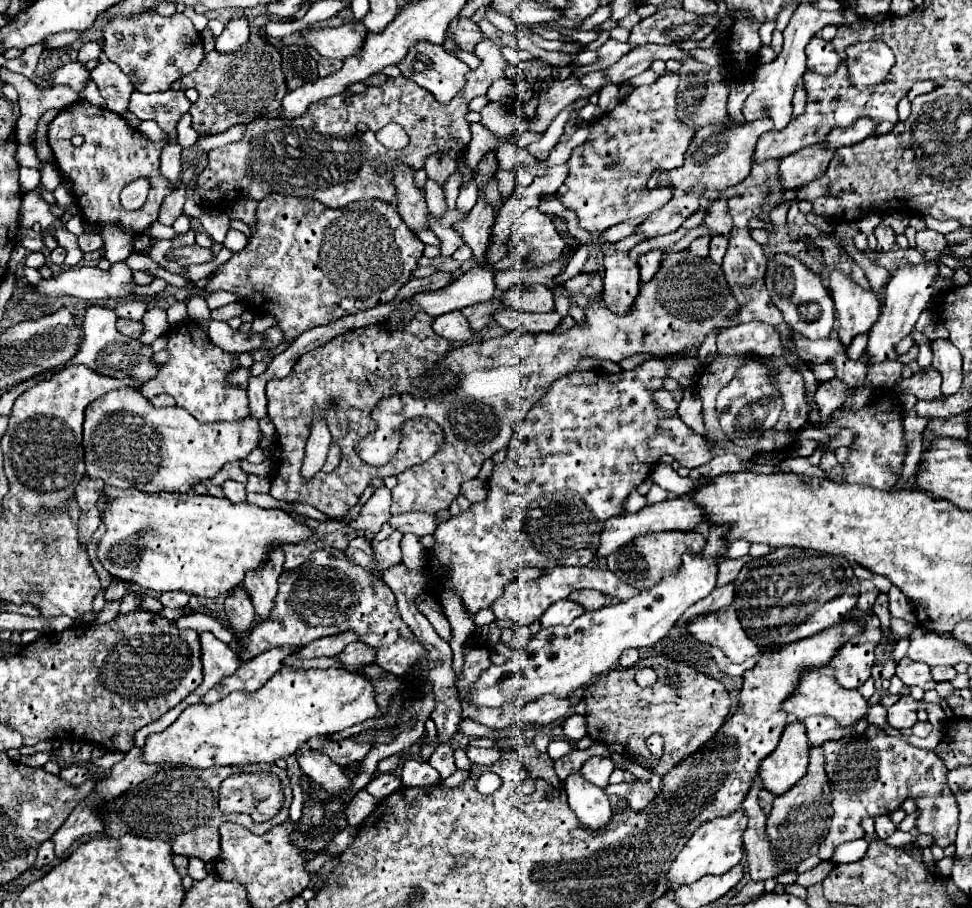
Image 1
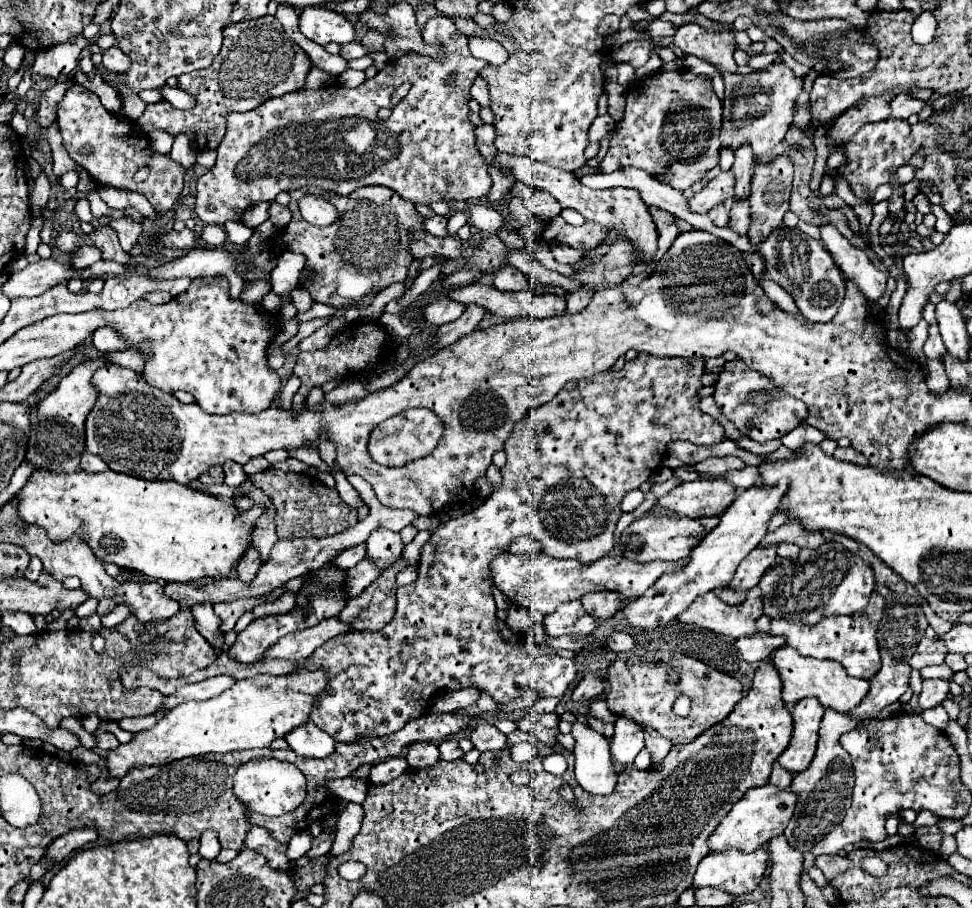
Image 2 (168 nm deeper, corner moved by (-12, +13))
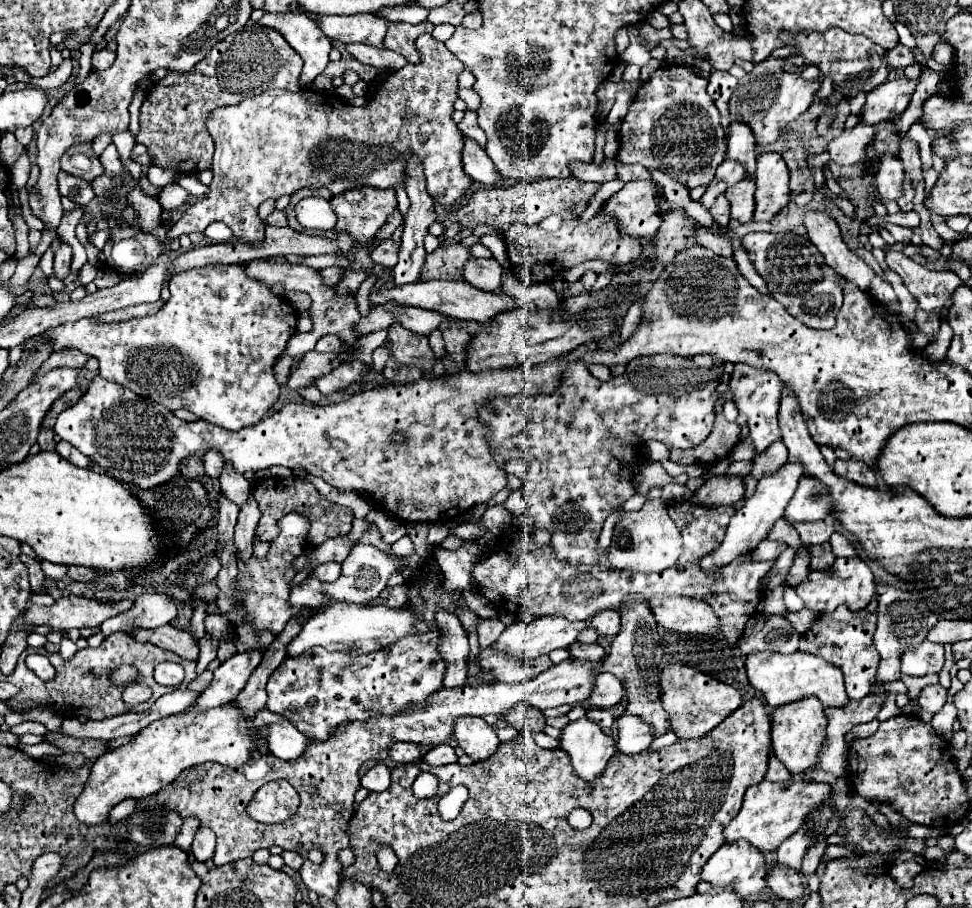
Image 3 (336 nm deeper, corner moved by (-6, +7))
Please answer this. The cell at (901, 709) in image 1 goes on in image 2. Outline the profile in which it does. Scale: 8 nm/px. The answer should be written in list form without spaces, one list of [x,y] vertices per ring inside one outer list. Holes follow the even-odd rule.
[[[924,679],[922,681],[922,693],[918,695],[918,705],[922,709],[930,709],[930,707],[936,707],[940,705],[950,693],[950,687],[948,687],[948,681],[942,681],[942,679]]]

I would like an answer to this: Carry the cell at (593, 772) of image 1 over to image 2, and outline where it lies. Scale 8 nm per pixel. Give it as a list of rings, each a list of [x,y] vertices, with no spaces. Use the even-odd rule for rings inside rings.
[[[628,719],[616,721],[616,733],[610,741],[612,763],[616,767],[632,765],[634,757],[644,749],[644,729]]]

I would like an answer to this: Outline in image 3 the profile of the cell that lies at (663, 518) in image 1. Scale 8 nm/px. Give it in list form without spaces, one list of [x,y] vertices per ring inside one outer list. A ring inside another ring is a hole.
[[[720,475],[708,479],[708,483],[702,485],[702,489],[696,493],[696,497],[702,501],[702,505],[734,505],[740,499],[744,499],[746,485],[742,477],[738,475]]]

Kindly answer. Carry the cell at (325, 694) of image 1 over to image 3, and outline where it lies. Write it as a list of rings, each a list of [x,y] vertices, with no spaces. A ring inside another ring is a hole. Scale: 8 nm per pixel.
[[[228,703],[226,707],[198,713],[198,715],[182,713],[182,715],[172,715],[172,717],[154,721],[144,731],[140,731],[128,745],[112,749],[94,761],[94,765],[90,769],[90,777],[84,785],[84,791],[82,791],[82,795],[78,795],[78,799],[74,803],[74,815],[84,825],[104,825],[104,823],[108,823],[108,813],[112,811],[112,807],[118,805],[120,801],[124,801],[124,799],[140,801],[150,795],[156,795],[162,787],[172,783],[184,769],[190,769],[190,767],[196,767],[196,765],[208,763],[208,761],[220,763],[224,767],[240,767],[242,763],[246,763],[246,759],[250,759],[250,751],[256,749],[260,745],[260,741],[264,741],[262,731],[254,731],[252,719],[242,717],[242,713],[232,703]]]

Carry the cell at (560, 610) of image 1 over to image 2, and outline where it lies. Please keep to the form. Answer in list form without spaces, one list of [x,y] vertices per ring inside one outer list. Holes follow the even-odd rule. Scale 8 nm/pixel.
[[[566,601],[554,613],[544,617],[546,633],[552,637],[560,635],[584,635],[594,629],[594,617],[586,613],[580,601]]]

